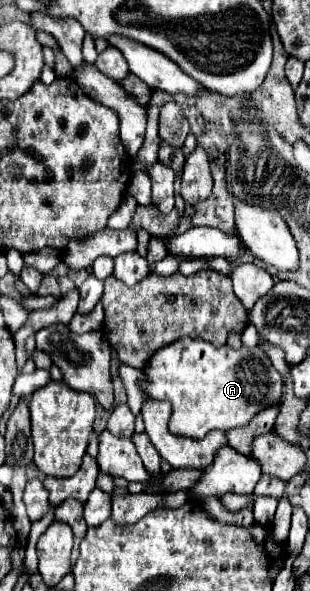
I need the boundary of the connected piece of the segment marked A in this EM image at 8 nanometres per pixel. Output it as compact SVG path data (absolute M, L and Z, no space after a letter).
M179 339L159 349L145 369L145 391L151 399L169 401L173 407L169 431L203 439L209 431L229 431L247 425L255 413L281 403L283 377L263 349L213 347L203 339Z

